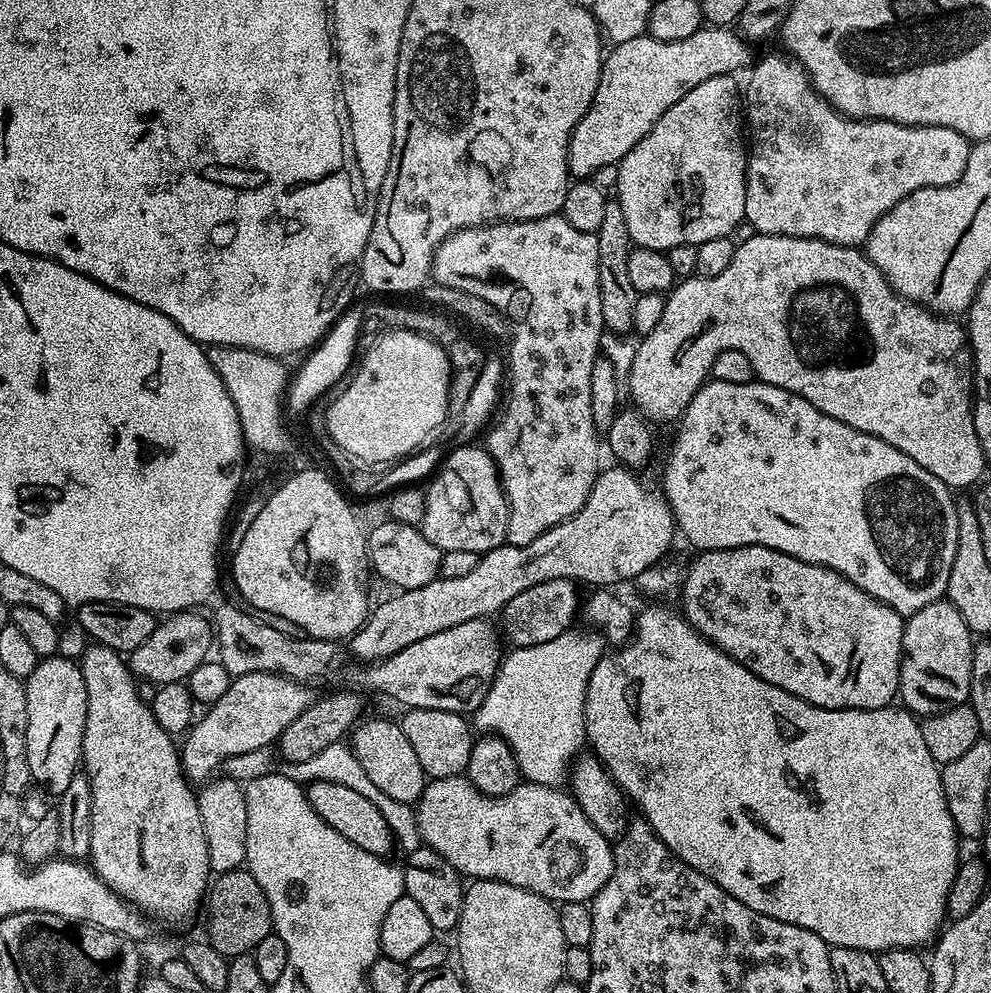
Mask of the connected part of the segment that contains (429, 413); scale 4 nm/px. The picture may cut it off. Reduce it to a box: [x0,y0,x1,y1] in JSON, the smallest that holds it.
[327,328,452,466]

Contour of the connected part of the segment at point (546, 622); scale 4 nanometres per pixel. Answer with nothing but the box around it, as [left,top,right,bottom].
[500,578,581,648]

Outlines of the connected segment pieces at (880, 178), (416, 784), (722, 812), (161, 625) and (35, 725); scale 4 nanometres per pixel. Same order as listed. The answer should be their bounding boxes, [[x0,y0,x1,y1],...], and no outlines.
[[742,55,970,248],[350,719,426,805],[584,608,962,954],[130,610,214,686],[24,654,86,794]]

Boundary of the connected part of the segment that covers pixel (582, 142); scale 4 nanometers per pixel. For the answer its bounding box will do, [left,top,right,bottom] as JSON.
[568,26,753,178]

